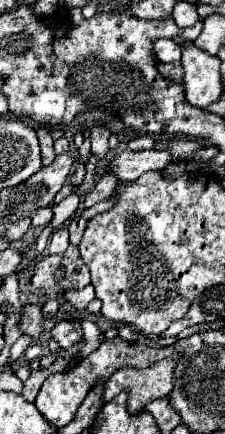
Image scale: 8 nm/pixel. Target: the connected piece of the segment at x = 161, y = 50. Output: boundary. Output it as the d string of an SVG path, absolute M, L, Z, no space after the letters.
M156 39L154 53L162 63L178 63L180 61L180 45L172 39Z

